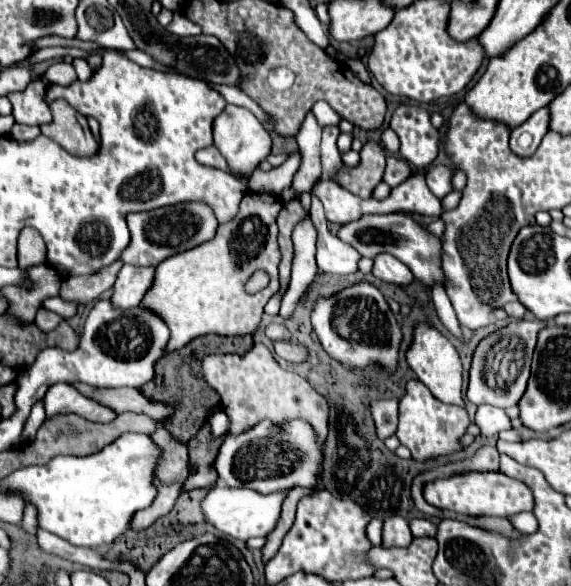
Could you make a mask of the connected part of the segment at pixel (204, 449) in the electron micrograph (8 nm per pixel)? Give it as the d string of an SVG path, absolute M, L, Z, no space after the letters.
M203 424L199 432L187 442L189 448L189 464L191 474L183 484L183 490L195 490L195 488L211 488L217 480L217 474L213 470L213 460L217 456L217 450L221 446L221 438L213 438L209 424Z

